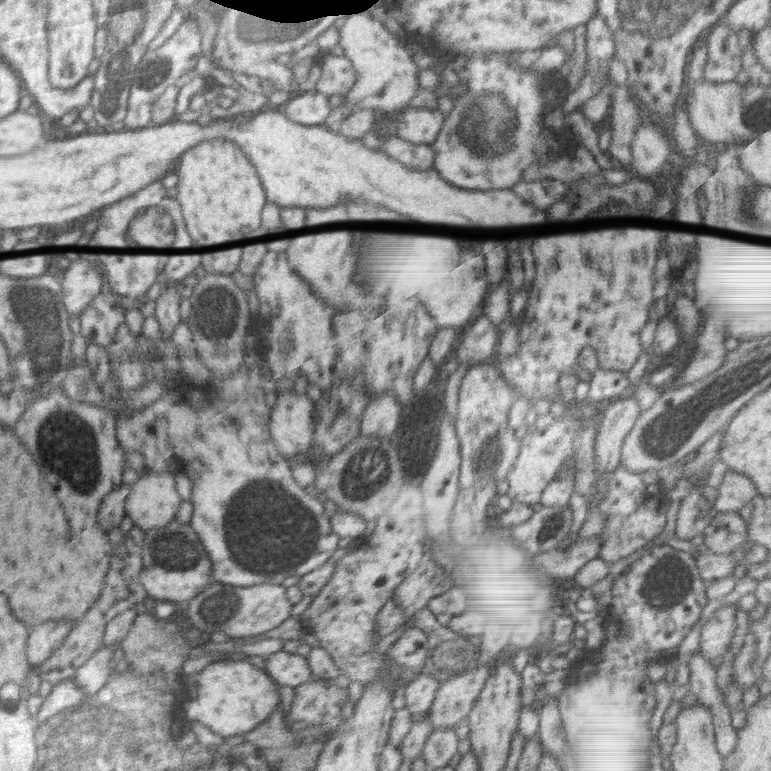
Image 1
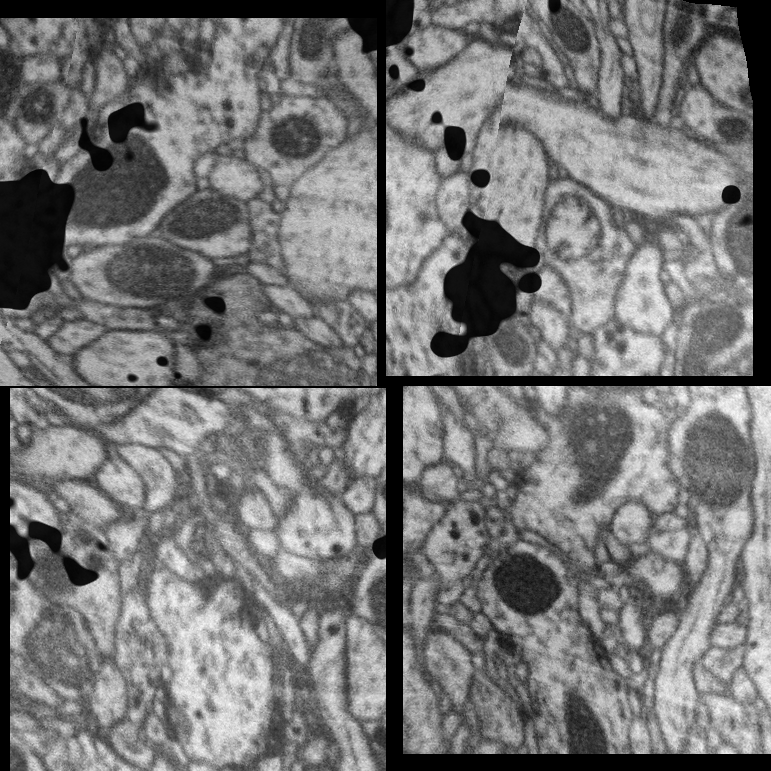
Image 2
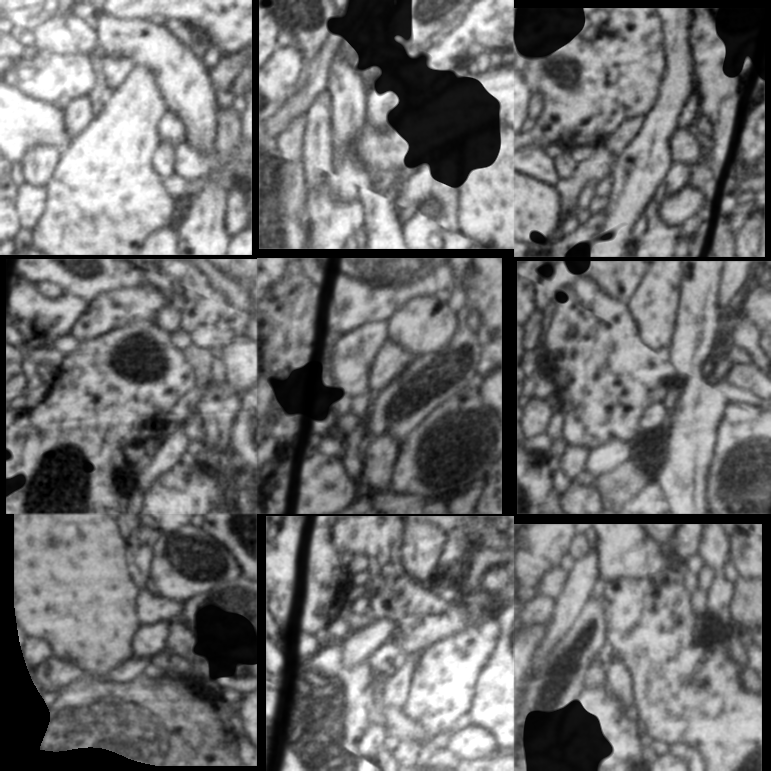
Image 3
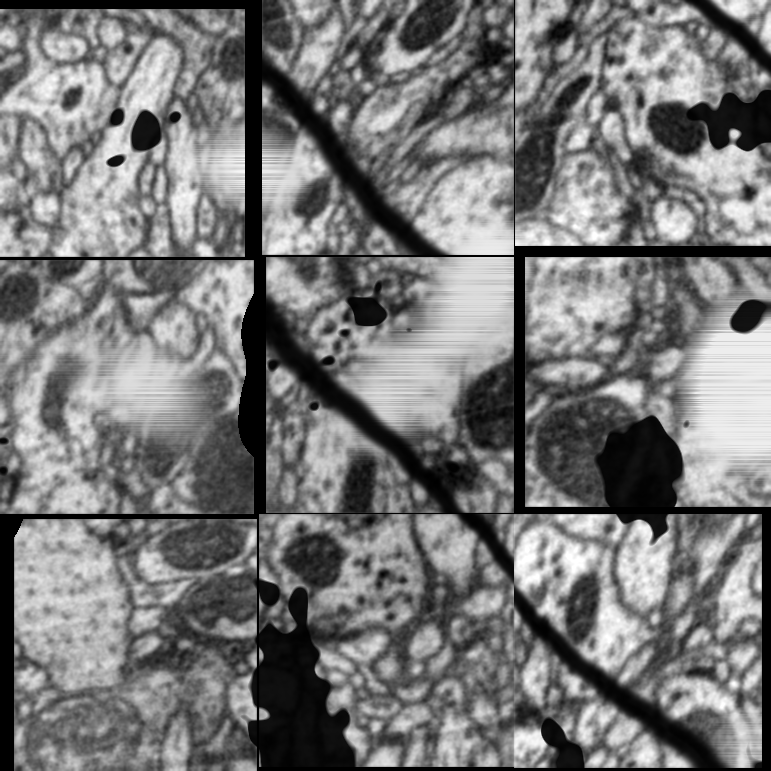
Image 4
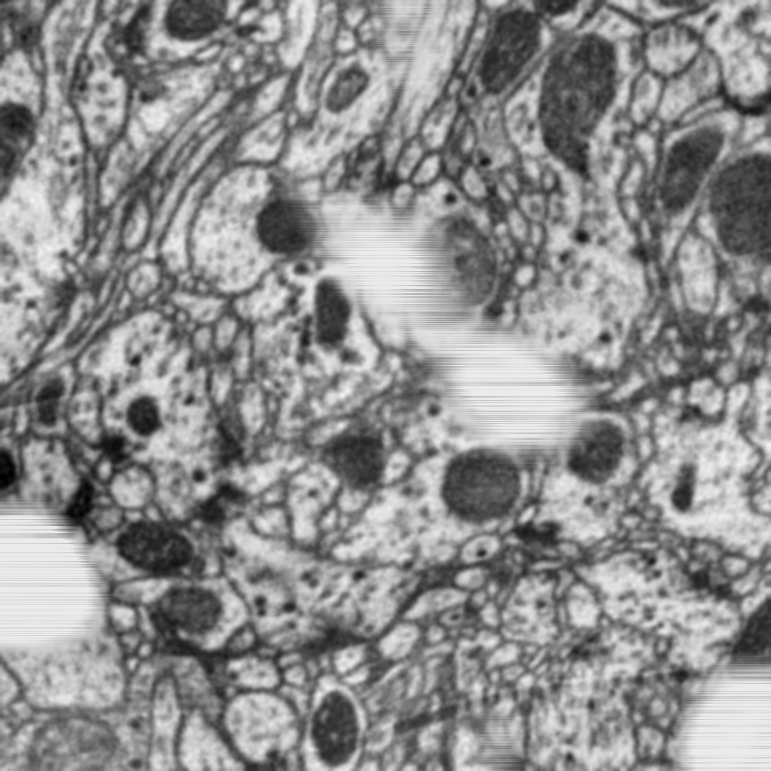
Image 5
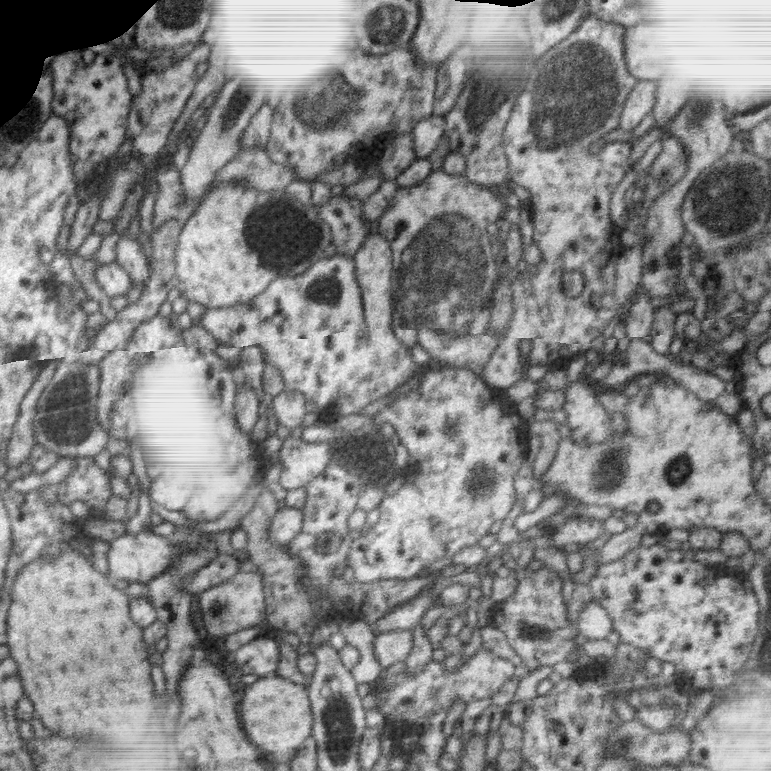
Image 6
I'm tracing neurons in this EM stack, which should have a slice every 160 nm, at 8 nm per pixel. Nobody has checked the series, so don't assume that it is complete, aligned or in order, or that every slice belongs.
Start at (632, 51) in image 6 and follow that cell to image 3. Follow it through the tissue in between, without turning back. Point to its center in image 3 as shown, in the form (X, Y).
(424, 324)

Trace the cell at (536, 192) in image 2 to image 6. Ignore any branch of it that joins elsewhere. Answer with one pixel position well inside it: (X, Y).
(240, 240)

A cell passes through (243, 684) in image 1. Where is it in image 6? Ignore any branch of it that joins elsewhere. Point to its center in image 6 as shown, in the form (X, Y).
(277, 717)

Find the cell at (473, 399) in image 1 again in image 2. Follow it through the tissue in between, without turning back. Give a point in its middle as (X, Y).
(710, 451)

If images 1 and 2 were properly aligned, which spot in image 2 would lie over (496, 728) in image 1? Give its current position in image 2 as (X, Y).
(674, 740)

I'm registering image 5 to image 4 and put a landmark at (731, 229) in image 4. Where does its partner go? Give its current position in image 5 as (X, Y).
(179, 508)

